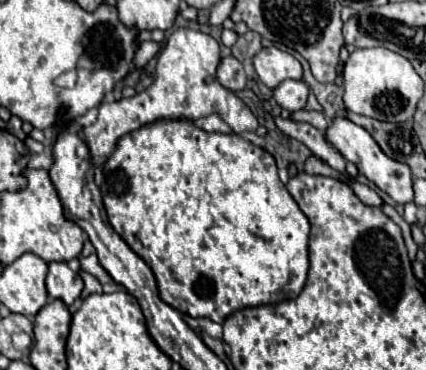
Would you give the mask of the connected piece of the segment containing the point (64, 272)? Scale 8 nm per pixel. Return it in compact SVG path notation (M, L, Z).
M48 263L48 277L46 277L48 295L52 299L62 299L66 305L72 305L74 299L82 293L82 277L74 273L66 263Z

